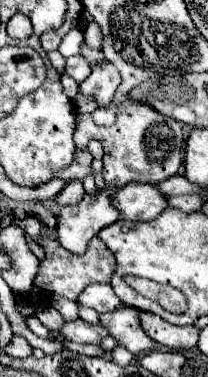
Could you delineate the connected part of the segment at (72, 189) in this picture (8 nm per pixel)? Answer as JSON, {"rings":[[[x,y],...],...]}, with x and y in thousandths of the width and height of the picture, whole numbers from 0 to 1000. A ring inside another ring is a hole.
{"rings":[[[346,483],[327,488],[260,531],[260,552],[298,552],[298,546],[337,546],[337,541],[375,541],[404,520],[404,499],[394,483]]]}

